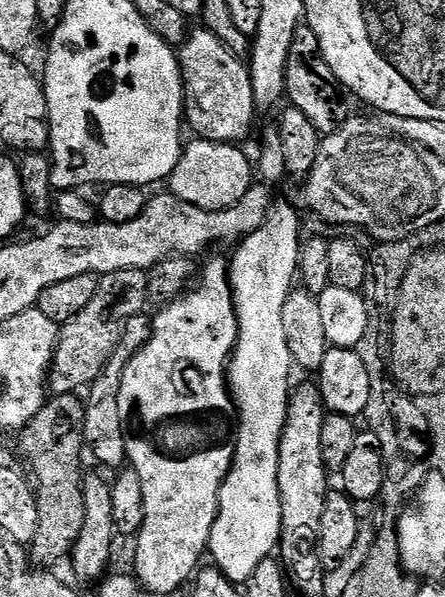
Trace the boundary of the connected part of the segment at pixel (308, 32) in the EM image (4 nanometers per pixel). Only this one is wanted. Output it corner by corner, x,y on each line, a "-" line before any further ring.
307,24
295,28
295,36
291,39
291,52
287,52
285,98
288,105
299,108
323,136
336,132
351,117
350,95
335,76
335,72
331,72
331,64
327,64
319,48
319,36
315,36
315,32

